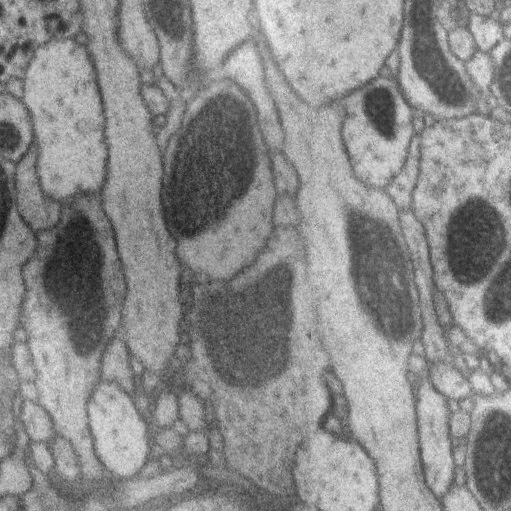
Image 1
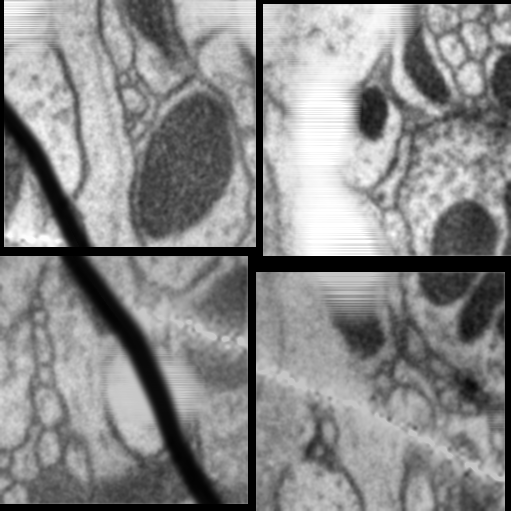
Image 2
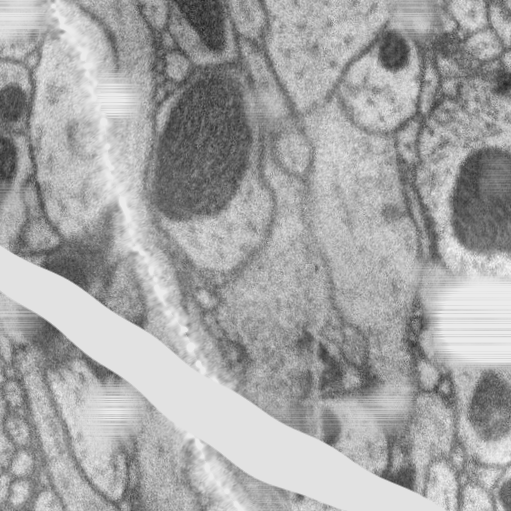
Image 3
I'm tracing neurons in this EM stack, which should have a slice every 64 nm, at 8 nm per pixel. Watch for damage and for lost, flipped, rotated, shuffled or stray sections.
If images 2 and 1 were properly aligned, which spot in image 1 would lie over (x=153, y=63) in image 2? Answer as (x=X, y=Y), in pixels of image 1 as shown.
(x=178, y=64)

